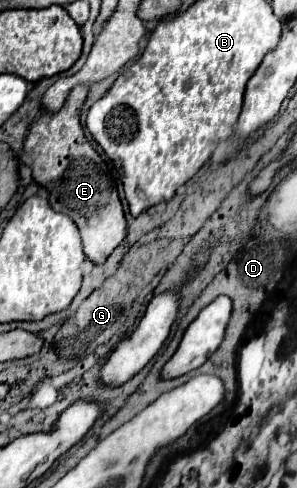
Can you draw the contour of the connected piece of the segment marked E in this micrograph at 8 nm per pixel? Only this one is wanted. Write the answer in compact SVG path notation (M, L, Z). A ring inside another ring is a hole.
M78 85L70 91L64 107L46 117L48 129L44 131L44 115L30 127L24 153L20 161L32 169L32 177L38 185L48 191L48 201L54 211L66 213L80 229L84 255L92 263L104 263L106 257L124 241L126 237L126 219L124 209L118 197L118 189L114 189L114 181L110 173L102 173L104 161L88 143L82 125L78 123L82 103L86 99L86 85Z

